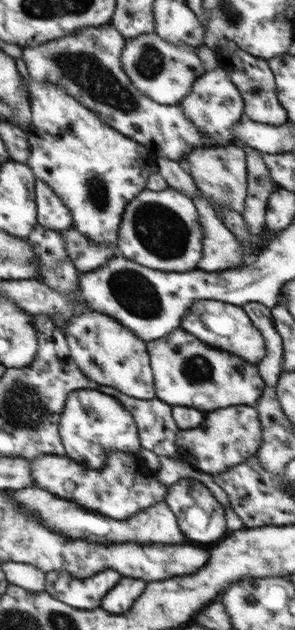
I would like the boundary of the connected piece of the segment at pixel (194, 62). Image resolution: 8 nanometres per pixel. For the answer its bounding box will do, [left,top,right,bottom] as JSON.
[121,32,205,105]

